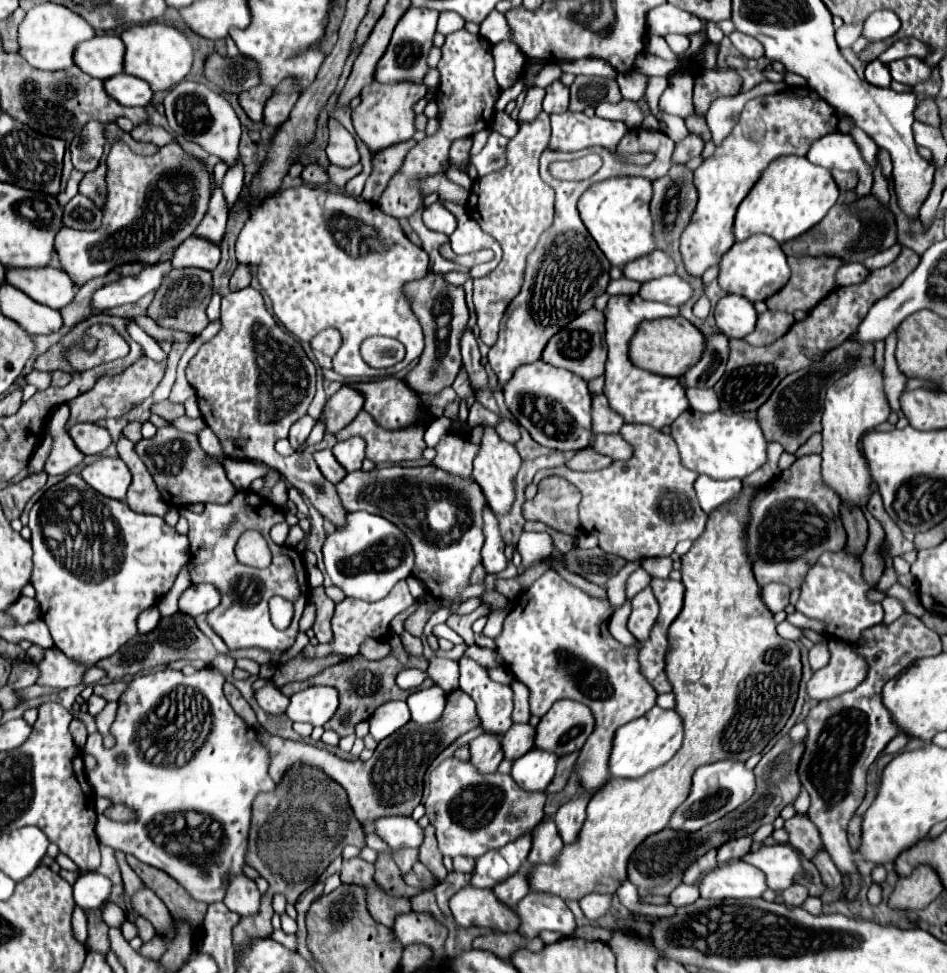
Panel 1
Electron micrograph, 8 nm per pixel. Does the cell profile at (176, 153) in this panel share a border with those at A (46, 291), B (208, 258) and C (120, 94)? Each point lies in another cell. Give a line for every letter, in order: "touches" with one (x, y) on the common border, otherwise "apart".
A: touches (69, 277)
B: touches (183, 242)
C: apart

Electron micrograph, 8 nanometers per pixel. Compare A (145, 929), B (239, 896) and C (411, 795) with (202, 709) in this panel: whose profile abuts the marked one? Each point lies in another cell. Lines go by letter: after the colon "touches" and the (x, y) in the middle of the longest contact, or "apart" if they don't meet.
A: apart
B: touches (229, 884)
C: touches (269, 755)

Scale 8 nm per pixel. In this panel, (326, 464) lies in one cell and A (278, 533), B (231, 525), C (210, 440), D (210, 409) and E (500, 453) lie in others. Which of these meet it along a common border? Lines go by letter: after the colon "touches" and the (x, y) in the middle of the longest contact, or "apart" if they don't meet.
A: apart
B: apart
C: apart
D: touches (323, 474)
E: apart

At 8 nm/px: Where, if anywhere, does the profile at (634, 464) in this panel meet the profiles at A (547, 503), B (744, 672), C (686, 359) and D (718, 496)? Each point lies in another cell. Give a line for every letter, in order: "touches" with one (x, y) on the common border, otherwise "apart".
A: touches (575, 487)
B: touches (704, 529)
C: apart
D: touches (697, 498)

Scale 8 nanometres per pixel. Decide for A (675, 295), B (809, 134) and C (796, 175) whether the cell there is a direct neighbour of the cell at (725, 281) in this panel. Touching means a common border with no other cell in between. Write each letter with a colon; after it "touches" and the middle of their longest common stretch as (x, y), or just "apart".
A: apart
B: touches (725, 252)
C: touches (760, 234)

